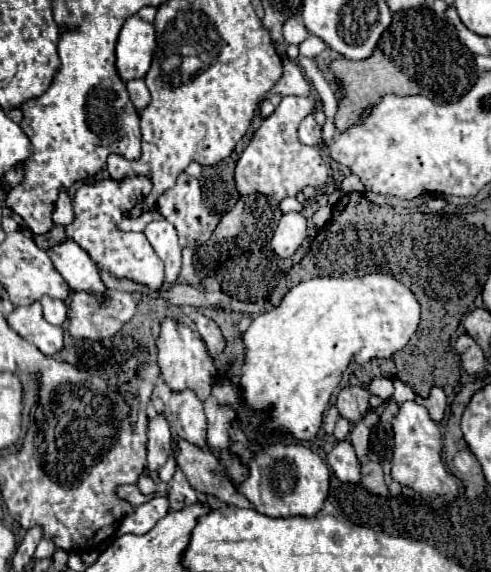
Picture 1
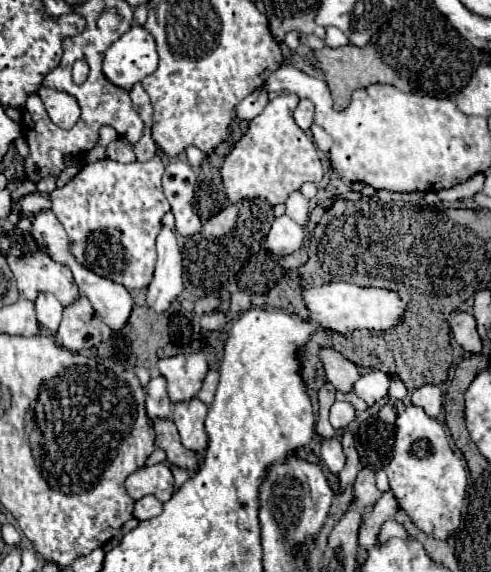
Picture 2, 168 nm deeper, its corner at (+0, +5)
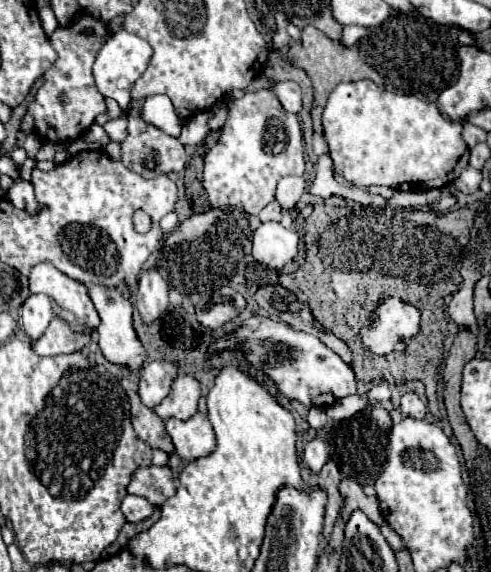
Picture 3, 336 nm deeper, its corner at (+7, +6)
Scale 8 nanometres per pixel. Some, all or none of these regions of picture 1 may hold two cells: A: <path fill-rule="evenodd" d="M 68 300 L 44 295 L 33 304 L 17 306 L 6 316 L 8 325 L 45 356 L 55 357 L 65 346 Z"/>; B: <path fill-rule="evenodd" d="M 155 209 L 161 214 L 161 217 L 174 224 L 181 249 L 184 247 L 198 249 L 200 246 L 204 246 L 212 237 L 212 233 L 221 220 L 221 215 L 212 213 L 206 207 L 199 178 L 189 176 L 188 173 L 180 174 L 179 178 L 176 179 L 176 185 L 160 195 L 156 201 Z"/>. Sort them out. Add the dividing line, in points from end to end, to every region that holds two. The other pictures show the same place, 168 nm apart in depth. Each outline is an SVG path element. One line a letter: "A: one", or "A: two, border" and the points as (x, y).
A: two, border (40, 301), (42, 315), (51, 323), (64, 326)
B: one

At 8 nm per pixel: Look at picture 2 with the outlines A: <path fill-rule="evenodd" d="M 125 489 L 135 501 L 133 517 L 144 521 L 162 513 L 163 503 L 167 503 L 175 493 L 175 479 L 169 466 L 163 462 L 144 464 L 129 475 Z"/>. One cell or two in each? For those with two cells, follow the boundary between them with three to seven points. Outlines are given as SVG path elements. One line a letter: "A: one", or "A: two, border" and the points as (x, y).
A: two, border (135, 501), (142, 496), (151, 494), (162, 503)

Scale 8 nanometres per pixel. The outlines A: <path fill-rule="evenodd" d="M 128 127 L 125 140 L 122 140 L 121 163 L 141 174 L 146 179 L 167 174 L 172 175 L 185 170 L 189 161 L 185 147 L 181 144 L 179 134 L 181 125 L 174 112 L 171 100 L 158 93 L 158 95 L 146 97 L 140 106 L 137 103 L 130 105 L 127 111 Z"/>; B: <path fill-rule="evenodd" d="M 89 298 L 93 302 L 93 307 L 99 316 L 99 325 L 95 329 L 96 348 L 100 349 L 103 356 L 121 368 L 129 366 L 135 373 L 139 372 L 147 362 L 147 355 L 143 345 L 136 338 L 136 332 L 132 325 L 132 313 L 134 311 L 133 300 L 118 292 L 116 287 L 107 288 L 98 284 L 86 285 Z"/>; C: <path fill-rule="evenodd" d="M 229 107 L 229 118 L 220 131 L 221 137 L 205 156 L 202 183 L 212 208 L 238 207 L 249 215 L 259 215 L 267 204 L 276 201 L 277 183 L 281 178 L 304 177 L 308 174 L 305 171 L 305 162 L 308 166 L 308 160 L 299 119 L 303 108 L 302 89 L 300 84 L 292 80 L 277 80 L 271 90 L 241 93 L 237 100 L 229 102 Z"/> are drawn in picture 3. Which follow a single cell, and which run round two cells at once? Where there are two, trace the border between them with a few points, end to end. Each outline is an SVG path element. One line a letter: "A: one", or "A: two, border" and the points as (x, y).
A: two, border (139, 106), (138, 114), (147, 123), (151, 123), (154, 126), (158, 125), (177, 139)
B: one
C: two, border (272, 88), (280, 105), (289, 114), (293, 113), (298, 116)

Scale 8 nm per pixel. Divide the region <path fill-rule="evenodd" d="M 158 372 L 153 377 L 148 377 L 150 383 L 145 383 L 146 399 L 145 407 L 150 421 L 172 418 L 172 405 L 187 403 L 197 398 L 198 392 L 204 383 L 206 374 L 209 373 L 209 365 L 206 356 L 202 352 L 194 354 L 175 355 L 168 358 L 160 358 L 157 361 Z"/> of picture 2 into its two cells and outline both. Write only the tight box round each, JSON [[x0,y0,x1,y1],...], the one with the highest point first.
[[157,352,209,405],[145,373,172,421]]

